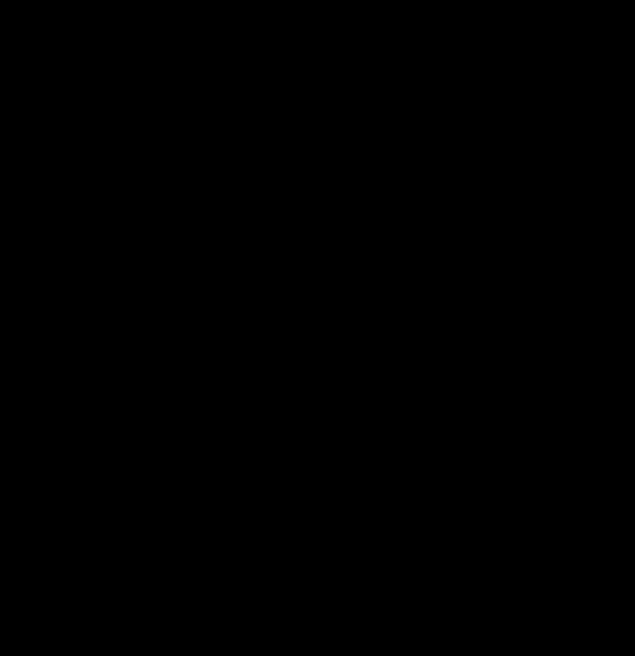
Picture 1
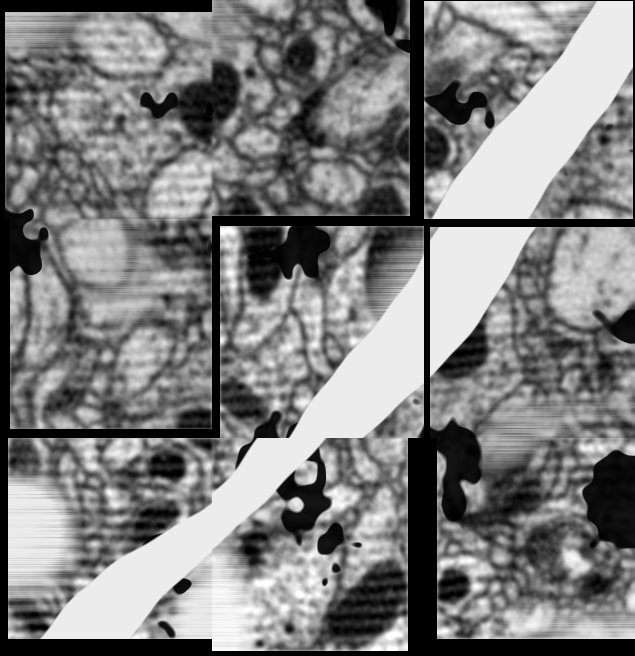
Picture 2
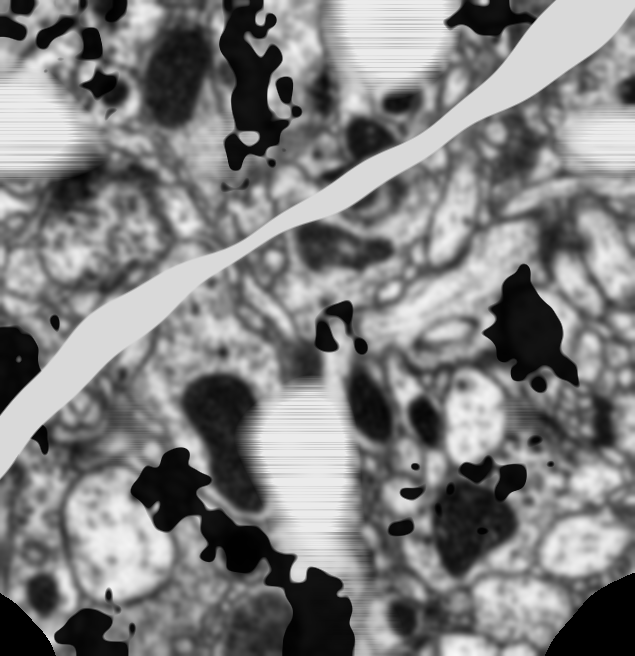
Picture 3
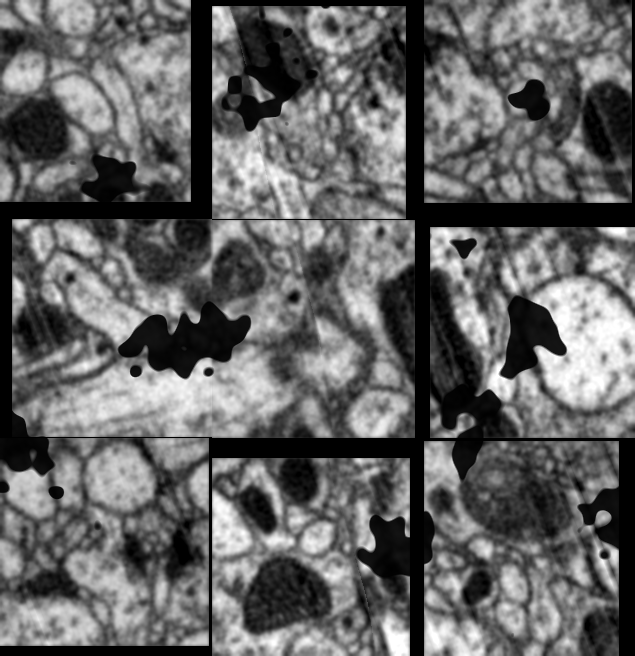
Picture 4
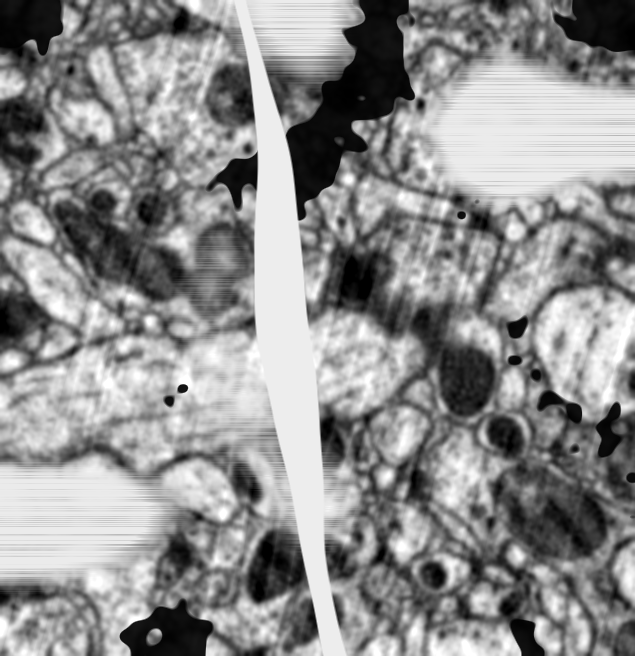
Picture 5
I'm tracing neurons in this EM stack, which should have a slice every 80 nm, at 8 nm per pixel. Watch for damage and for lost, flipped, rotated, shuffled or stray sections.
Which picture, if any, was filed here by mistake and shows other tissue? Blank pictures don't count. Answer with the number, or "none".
none

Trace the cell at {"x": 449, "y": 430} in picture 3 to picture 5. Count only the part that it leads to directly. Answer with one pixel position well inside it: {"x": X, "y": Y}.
{"x": 199, "y": 485}

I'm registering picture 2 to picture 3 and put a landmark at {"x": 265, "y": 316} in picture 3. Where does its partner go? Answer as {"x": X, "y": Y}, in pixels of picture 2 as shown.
{"x": 325, "y": 354}

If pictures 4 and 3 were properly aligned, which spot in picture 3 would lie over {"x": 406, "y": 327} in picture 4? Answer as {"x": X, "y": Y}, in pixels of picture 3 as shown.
{"x": 242, "y": 431}

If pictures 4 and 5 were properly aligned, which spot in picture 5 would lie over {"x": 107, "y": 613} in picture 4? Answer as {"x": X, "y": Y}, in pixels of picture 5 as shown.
{"x": 94, "y": 610}

